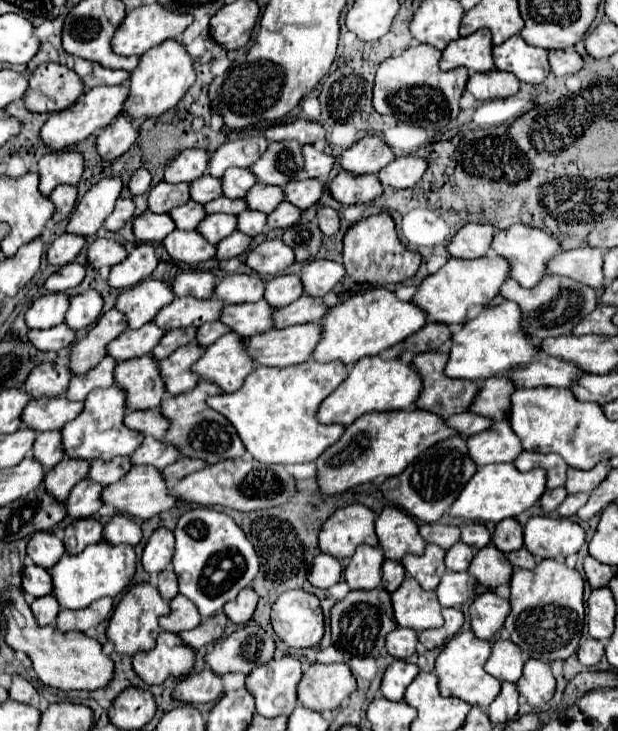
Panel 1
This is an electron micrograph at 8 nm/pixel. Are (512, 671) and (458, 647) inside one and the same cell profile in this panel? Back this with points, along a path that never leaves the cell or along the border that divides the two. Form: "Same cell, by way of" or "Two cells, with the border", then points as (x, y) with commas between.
Two cells, with the border (491, 644), (491, 655), (485, 664), (485, 670), (493, 678), (498, 679), (501, 684)

